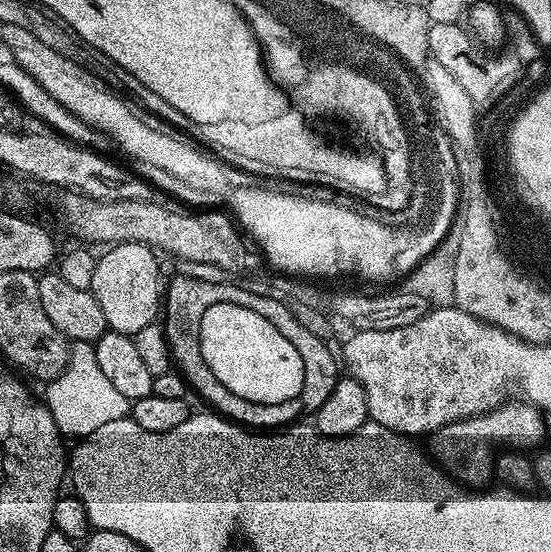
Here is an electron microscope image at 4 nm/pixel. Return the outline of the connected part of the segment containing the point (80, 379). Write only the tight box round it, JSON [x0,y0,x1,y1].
[42,342,130,440]

